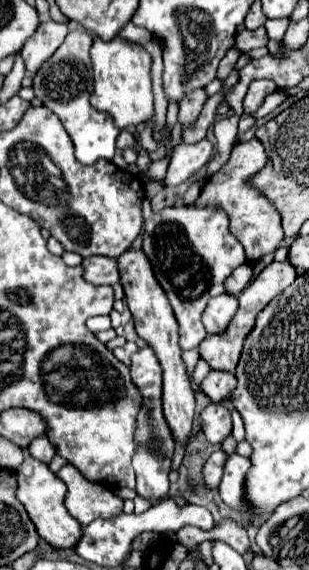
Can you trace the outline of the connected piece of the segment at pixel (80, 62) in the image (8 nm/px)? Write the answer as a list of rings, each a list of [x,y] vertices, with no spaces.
[[[76,29],[70,31],[62,43],[60,49],[36,71],[34,75],[34,95],[42,99],[44,107],[52,109],[58,119],[62,121],[66,133],[70,135],[74,147],[76,147],[76,159],[84,165],[92,165],[98,159],[112,161],[116,151],[116,137],[120,133],[118,127],[112,127],[112,119],[108,119],[108,113],[100,113],[90,105],[92,95],[92,63],[90,63],[90,47],[92,47],[90,35],[86,31]]]

